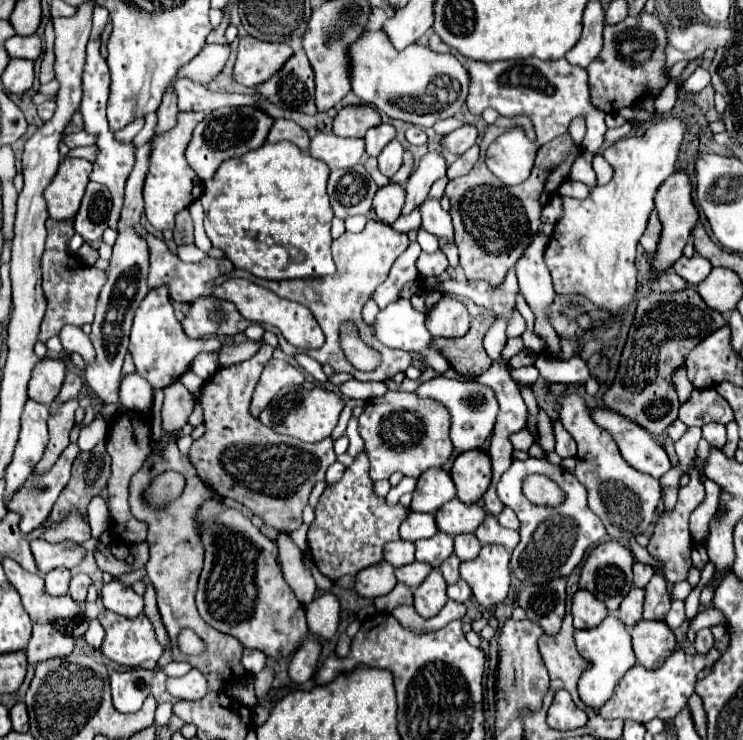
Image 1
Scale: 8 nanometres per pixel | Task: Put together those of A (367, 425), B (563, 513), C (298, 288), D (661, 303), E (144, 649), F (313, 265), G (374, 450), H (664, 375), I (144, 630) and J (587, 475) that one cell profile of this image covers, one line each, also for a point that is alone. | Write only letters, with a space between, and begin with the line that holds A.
A G
B
C
D H
E I
F
J

